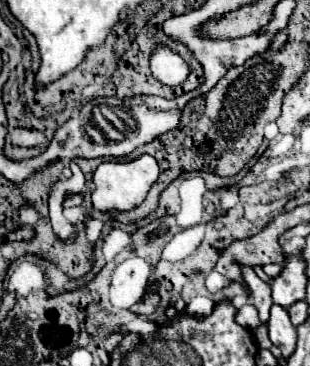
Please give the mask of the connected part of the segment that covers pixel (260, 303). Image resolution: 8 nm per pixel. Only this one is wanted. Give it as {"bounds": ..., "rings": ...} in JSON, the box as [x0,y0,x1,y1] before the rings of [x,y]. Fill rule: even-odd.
{"bounds":[243,268,273,322],"rings":[[[243,268],[243,276],[247,276],[247,284],[249,284],[249,290],[251,290],[251,304],[257,308],[259,320],[267,322],[269,310],[273,306],[269,284],[263,282],[259,276],[253,276],[253,270],[249,270],[249,268]]]}

